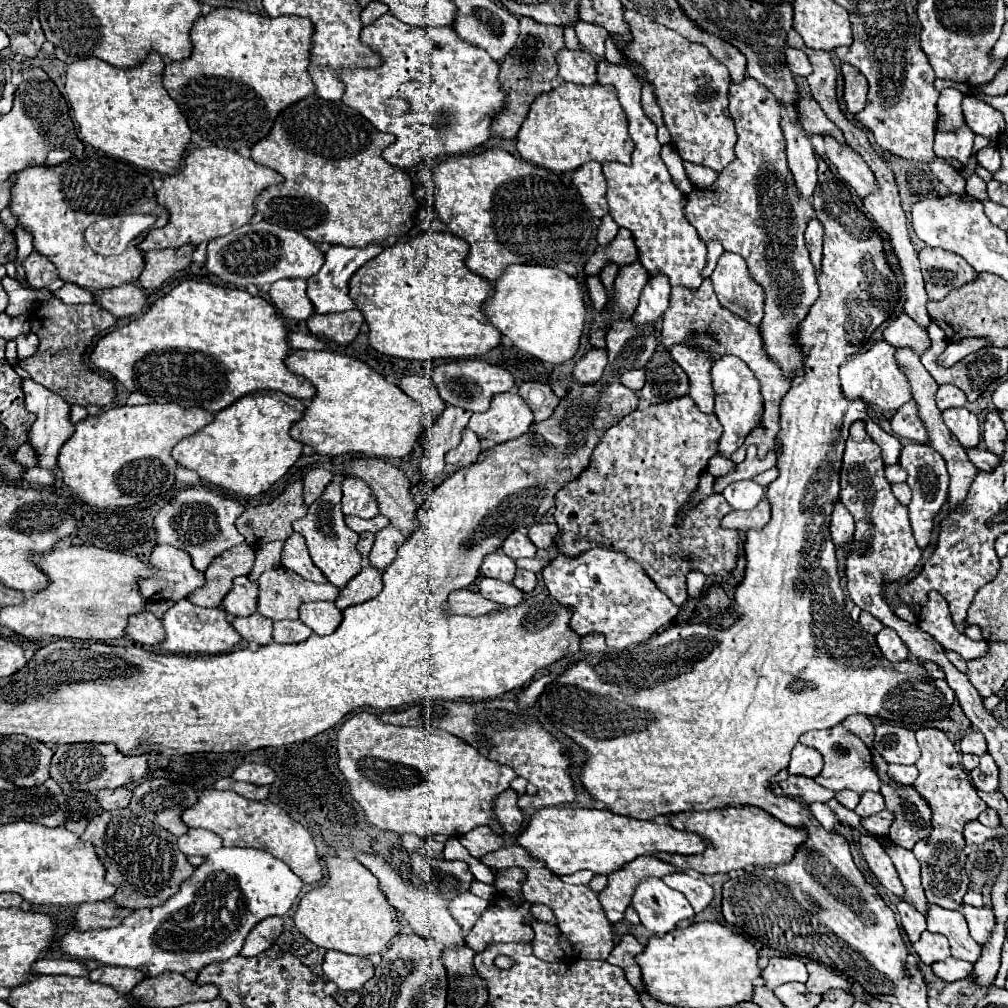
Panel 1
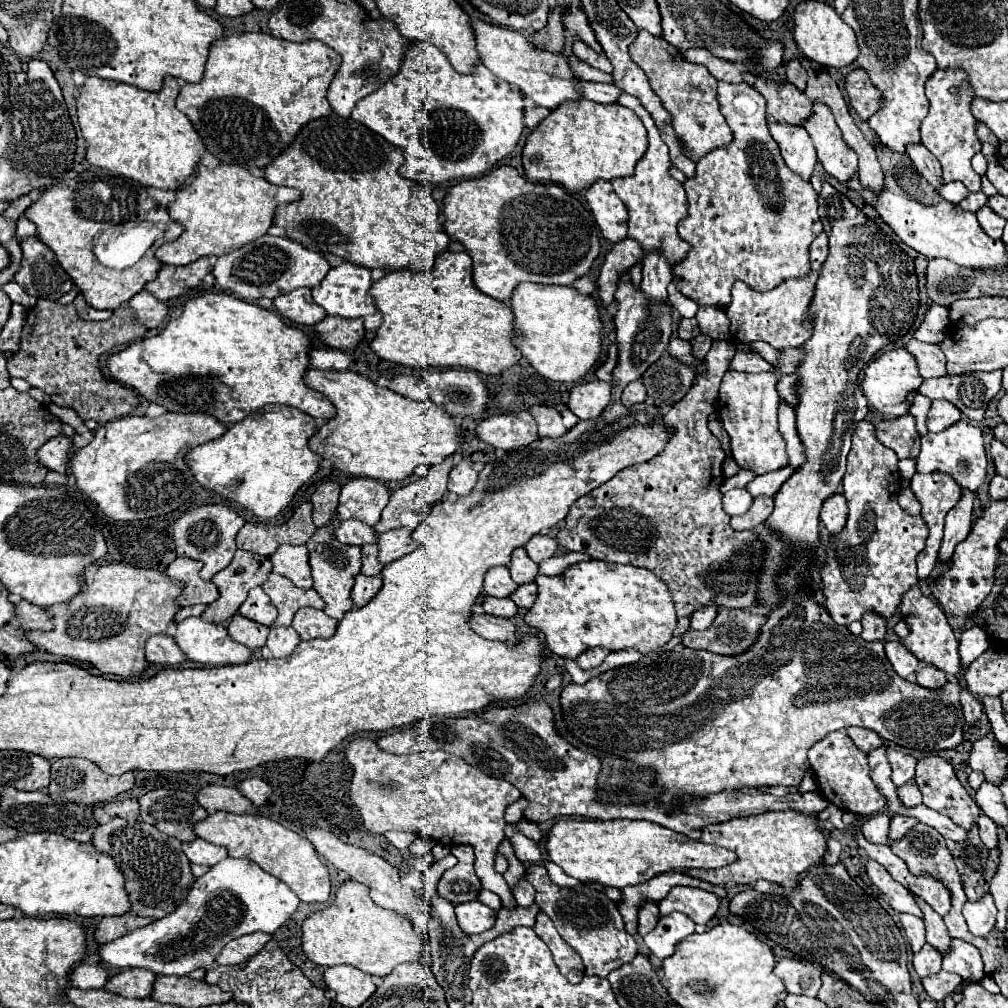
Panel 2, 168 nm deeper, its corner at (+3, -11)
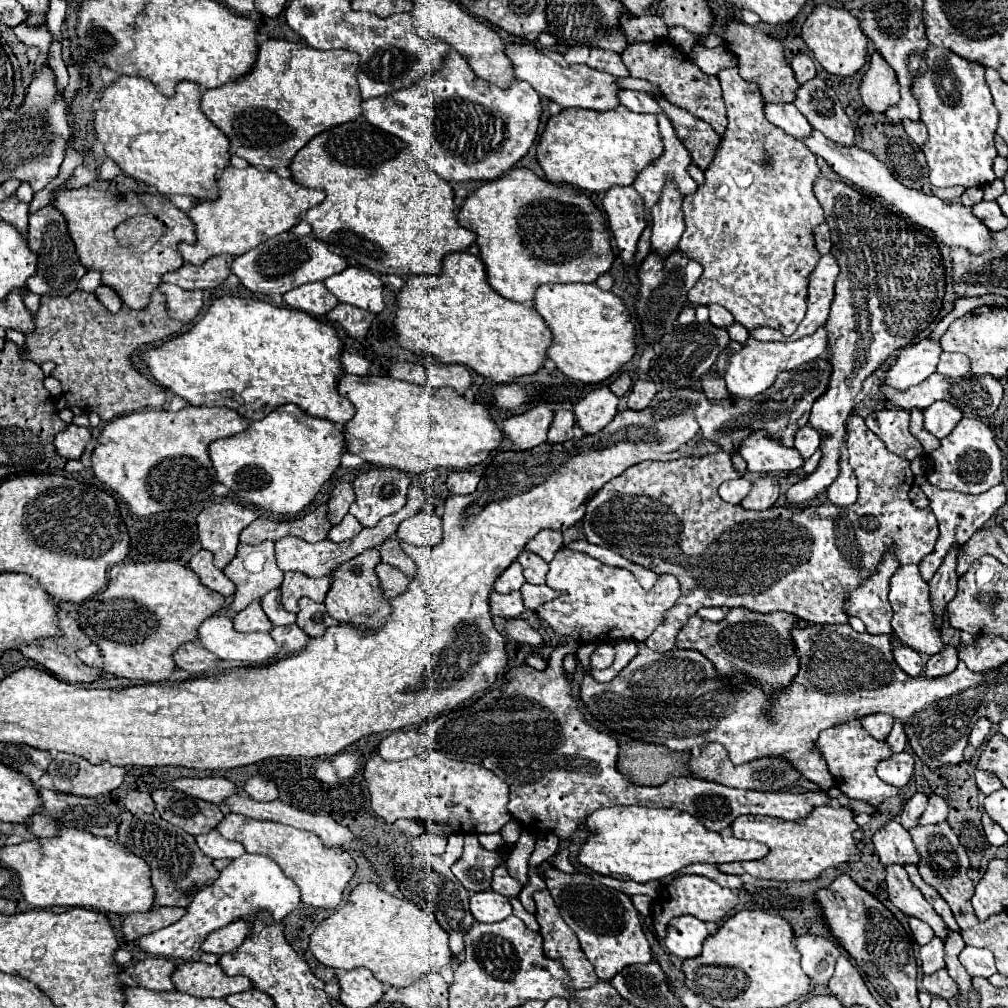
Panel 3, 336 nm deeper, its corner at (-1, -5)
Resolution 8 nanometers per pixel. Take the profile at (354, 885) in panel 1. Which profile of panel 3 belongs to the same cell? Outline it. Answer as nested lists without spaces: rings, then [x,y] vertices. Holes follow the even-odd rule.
[[[374,883],[356,885],[346,905],[314,929],[310,951],[322,965],[344,971],[366,967],[376,979],[392,987],[406,987],[424,973],[452,965],[448,935],[442,931],[436,915],[422,911],[412,901],[390,897]]]

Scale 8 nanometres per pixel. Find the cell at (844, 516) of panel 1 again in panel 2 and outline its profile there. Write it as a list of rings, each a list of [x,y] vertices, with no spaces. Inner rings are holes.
[[[834,493],[824,501],[820,519],[830,533],[840,533],[842,525],[846,523],[846,517],[848,517],[848,501],[842,493]]]

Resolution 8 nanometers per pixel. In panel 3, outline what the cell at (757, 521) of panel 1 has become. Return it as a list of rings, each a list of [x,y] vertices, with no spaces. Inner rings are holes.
[[[762,477],[752,483],[750,495],[740,503],[748,511],[766,511],[776,505],[778,481],[774,477]]]

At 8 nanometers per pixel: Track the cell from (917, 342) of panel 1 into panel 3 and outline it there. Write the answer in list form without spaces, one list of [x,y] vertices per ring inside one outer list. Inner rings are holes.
[[[942,351],[938,361],[938,373],[946,377],[964,377],[964,375],[970,375],[970,363],[966,355]]]

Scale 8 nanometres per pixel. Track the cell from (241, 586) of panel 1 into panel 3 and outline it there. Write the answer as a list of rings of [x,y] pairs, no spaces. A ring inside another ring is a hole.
[[[268,591],[268,595],[264,595],[264,597],[260,599],[260,603],[262,603],[264,613],[266,613],[268,619],[272,621],[272,625],[290,625],[290,623],[294,623],[296,615],[294,615],[294,613],[288,613],[288,611],[282,607],[278,591]]]

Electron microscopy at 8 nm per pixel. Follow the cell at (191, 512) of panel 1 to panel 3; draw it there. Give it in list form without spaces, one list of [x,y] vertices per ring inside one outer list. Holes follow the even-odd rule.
[[[232,501],[216,503],[198,513],[198,541],[202,543],[202,549],[212,551],[214,565],[218,569],[224,569],[234,559],[238,535],[254,519],[254,511]]]

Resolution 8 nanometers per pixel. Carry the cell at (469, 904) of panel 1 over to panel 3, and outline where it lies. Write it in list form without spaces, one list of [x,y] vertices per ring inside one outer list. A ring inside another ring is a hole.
[[[484,891],[484,893],[474,893],[470,897],[470,911],[474,919],[480,923],[496,923],[512,915],[512,905],[508,903],[506,897],[494,891]]]

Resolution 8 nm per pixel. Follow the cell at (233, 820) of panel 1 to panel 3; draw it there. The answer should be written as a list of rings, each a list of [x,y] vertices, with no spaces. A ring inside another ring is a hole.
[[[228,813],[218,823],[216,831],[226,839],[242,843],[246,853],[260,853],[274,859],[286,873],[286,877],[290,877],[300,887],[302,901],[320,909],[338,907],[338,903],[342,901],[342,891],[356,871],[356,863],[348,851],[342,851],[340,847],[322,847],[322,841],[314,833],[300,831],[276,821],[270,823],[250,819],[238,813]]]

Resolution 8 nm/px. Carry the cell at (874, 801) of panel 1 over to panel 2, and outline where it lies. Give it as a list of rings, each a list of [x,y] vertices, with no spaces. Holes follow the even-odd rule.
[[[884,813],[874,815],[872,819],[862,823],[862,835],[866,837],[866,841],[870,843],[880,843],[880,845],[890,845],[888,839],[888,831],[890,831],[890,817]]]

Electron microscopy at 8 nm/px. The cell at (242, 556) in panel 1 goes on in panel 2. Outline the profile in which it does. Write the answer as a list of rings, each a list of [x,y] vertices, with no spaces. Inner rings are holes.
[[[238,549],[238,551],[234,553],[234,559],[230,561],[230,565],[212,577],[212,583],[214,583],[214,585],[218,587],[218,591],[220,591],[220,599],[214,601],[214,603],[210,603],[210,605],[206,607],[202,619],[204,619],[204,621],[210,621],[210,623],[222,623],[222,621],[232,619],[232,617],[238,613],[242,601],[246,601],[248,591],[250,591],[252,587],[264,585],[264,581],[268,579],[270,573],[272,573],[272,561],[270,561],[270,557],[262,557],[262,555],[258,555],[258,553],[250,553],[250,551]]]

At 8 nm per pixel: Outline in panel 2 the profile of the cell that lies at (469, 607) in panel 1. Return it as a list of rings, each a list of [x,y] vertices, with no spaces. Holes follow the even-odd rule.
[[[486,613],[474,615],[470,619],[470,627],[484,639],[494,639],[494,641],[510,641],[516,633],[516,625],[510,619],[502,619]]]

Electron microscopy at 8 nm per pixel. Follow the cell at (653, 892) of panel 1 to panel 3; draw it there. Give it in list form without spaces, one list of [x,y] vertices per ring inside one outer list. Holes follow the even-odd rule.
[[[680,915],[668,923],[664,945],[672,955],[680,959],[690,959],[698,955],[706,937],[708,929],[700,919],[692,915]]]

